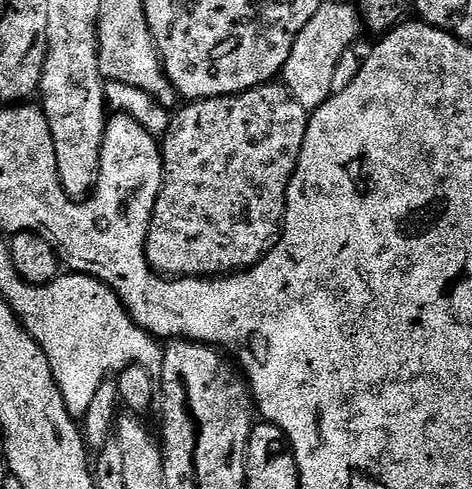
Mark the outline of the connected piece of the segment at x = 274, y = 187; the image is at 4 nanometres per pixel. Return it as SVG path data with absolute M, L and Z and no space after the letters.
M283 84L259 85L245 93L234 93L231 97L211 97L205 101L193 101L183 106L180 114L168 122L168 131L162 137L164 154L164 186L160 188L160 198L154 207L152 222L148 228L148 262L161 275L231 275L258 264L282 236L284 212L288 202L288 184L296 174L302 155L302 147L308 130L309 110L302 107L290 95Z

